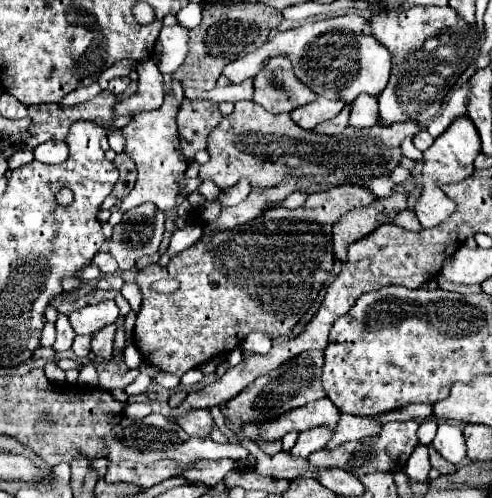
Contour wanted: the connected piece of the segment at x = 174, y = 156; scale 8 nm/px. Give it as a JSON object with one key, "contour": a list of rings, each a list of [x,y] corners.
{"contour":[[[167,94],[165,102],[159,110],[137,114],[123,128],[123,134],[127,140],[125,154],[135,162],[139,178],[137,178],[135,188],[129,192],[129,196],[123,198],[119,212],[125,214],[127,210],[131,210],[143,202],[153,202],[163,212],[169,212],[177,206],[179,178],[187,170],[187,162],[185,162],[183,154],[179,154],[179,134],[177,134],[177,126],[175,126],[177,110],[179,110],[179,106],[175,104],[173,94]]]}

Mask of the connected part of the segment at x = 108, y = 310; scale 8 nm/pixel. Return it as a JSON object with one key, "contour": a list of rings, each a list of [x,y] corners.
{"contour":[[[101,300],[97,304],[89,304],[73,314],[69,314],[71,326],[77,334],[87,334],[93,336],[107,324],[113,324],[119,316],[119,308],[113,300]]]}

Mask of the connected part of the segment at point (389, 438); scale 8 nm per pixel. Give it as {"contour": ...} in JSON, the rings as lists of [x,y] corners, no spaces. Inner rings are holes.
{"contour":[[[415,420],[387,422],[379,436],[363,438],[359,442],[347,442],[347,444],[339,446],[337,450],[317,450],[315,454],[311,454],[307,458],[307,462],[313,470],[315,468],[319,468],[319,470],[321,468],[341,468],[353,476],[363,476],[363,474],[371,474],[371,472],[399,472],[405,468],[411,452],[419,444],[417,428],[419,428],[419,424]],[[351,464],[355,464],[355,468],[349,468]]]}

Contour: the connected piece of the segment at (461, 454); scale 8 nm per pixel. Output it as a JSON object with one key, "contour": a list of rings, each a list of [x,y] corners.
{"contour":[[[451,422],[439,424],[433,446],[447,462],[455,466],[459,466],[461,460],[465,460],[465,438],[457,424],[451,424]]]}

